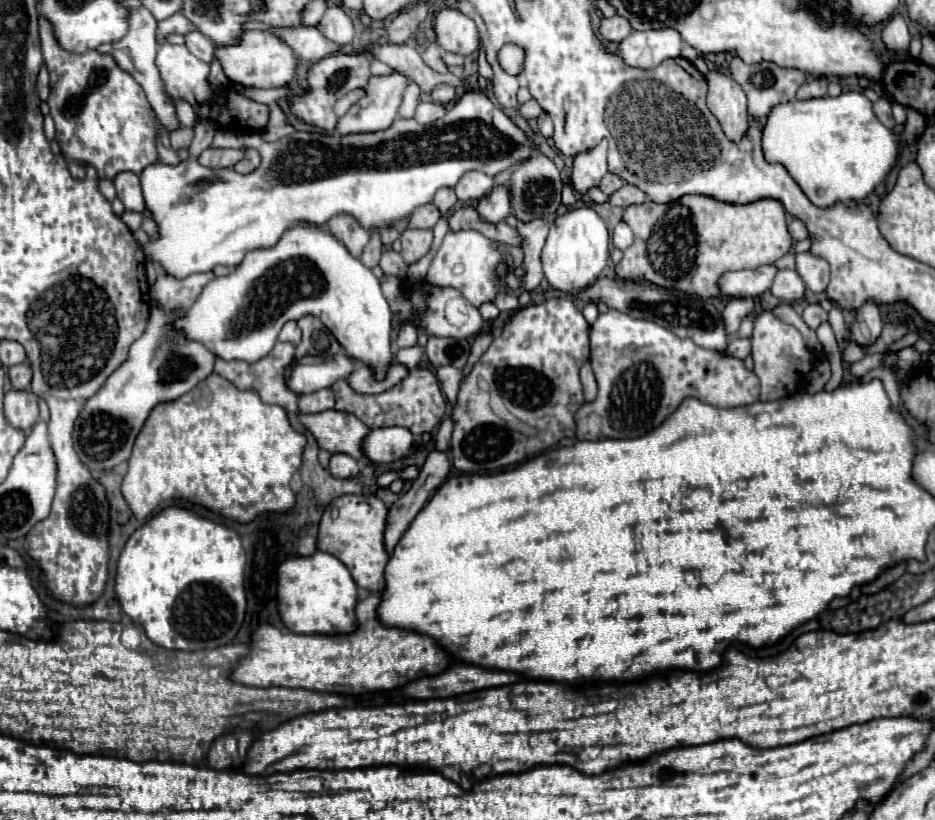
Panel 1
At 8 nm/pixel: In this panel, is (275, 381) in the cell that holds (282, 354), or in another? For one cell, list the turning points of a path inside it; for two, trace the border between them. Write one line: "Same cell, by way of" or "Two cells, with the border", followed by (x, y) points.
Same cell, by way of (278, 367)

